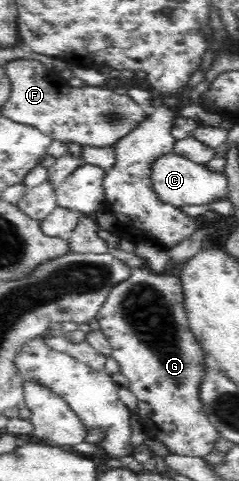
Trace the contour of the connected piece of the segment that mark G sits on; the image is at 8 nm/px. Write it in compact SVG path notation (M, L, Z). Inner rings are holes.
M132 268L129 279L114 285L99 309L96 319L100 330L111 344L111 357L120 365L121 375L129 380L128 387L137 398L136 416L148 437L162 440L170 454L205 457L216 452L221 435L203 411L199 387L205 371L206 355L201 343L190 330L185 313L182 281L176 270L156 274L147 268Z

